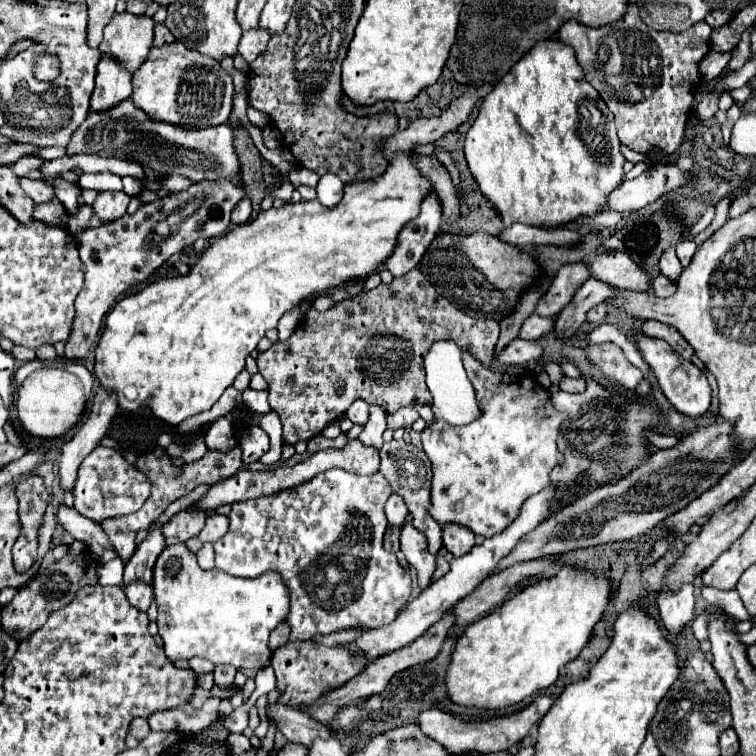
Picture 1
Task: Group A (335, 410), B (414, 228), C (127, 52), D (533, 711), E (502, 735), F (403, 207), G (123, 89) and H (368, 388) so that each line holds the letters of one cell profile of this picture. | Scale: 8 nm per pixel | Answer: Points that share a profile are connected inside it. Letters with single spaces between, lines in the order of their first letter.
A H
B
C
D E
F
G

